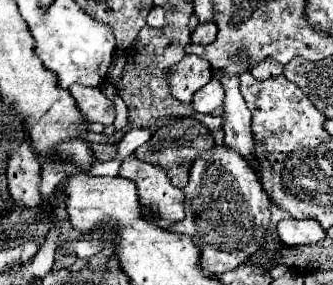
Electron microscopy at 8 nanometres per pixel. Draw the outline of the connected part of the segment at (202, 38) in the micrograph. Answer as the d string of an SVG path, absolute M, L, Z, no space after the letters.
M213 23L209 25L197 25L191 33L191 41L195 43L213 43L217 39L217 27Z

